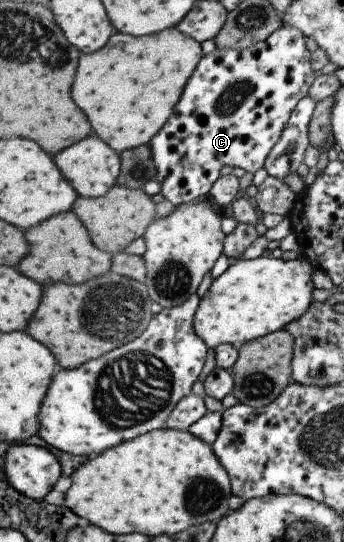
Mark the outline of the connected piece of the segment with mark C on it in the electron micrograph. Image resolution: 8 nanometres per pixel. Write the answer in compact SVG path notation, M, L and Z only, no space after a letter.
M281 26L268 35L263 41L254 43L251 47L242 50L232 50L231 48L219 49L213 48L208 54L202 54L201 59L197 62L195 69L191 72L189 78L184 83L181 95L177 103L173 106L167 121L161 126L161 129L148 141L147 146L150 149L152 162L155 168L154 181L159 183L159 193L163 195L171 205L178 206L187 203L192 199L205 199L213 182L219 177L219 169L229 165L229 167L239 167L245 172L255 173L259 168L263 168L264 159L275 142L279 139L283 126L287 123L287 118L295 104L308 95L308 89L314 80L313 72L309 68L309 54L303 42L301 32L296 28Z

